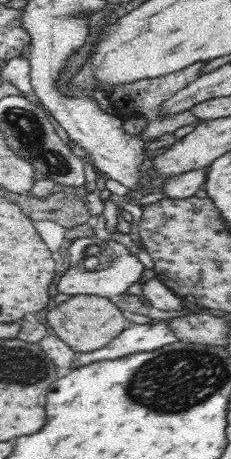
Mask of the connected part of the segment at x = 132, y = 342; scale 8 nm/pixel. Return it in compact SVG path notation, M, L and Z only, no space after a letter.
M167 319L156 320L153 324L132 323L124 331L112 339L106 347L90 353L81 353L73 367L94 363L96 360L120 359L127 355L141 351L154 351L154 349L174 343L176 341L174 330L168 326Z

